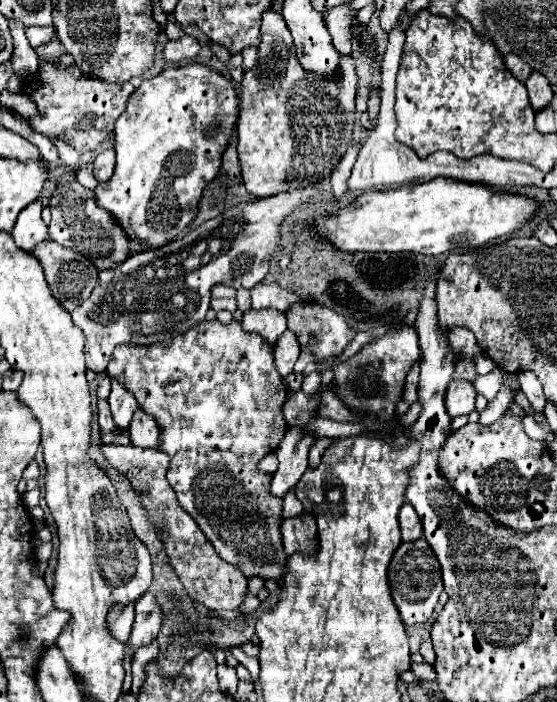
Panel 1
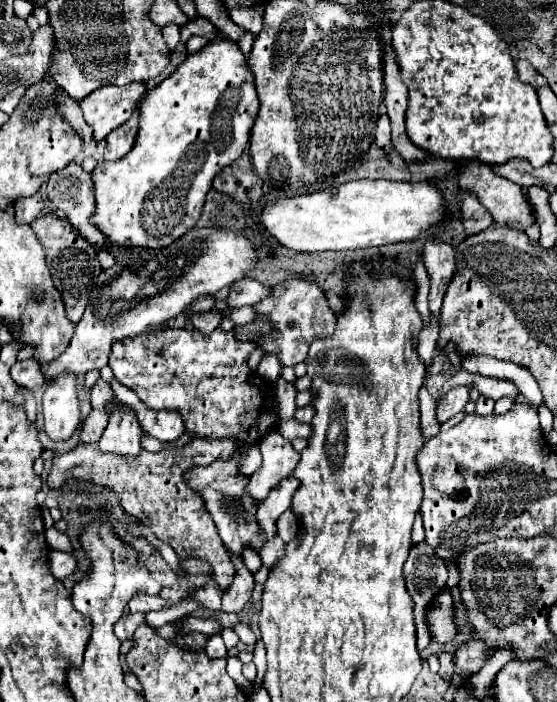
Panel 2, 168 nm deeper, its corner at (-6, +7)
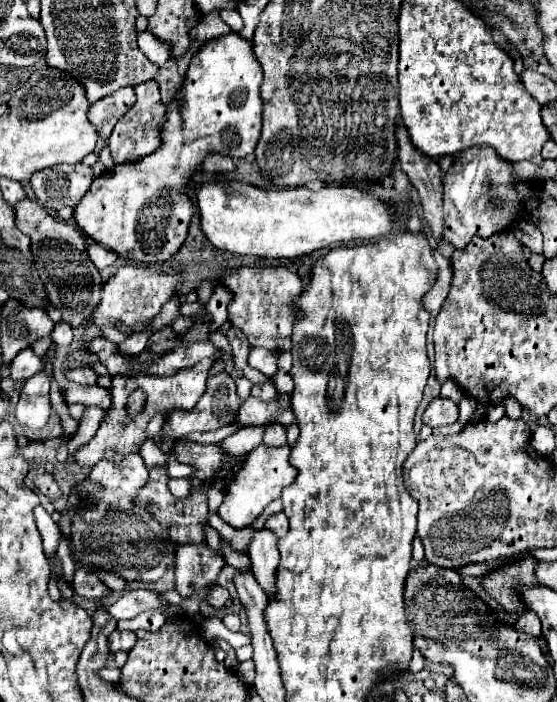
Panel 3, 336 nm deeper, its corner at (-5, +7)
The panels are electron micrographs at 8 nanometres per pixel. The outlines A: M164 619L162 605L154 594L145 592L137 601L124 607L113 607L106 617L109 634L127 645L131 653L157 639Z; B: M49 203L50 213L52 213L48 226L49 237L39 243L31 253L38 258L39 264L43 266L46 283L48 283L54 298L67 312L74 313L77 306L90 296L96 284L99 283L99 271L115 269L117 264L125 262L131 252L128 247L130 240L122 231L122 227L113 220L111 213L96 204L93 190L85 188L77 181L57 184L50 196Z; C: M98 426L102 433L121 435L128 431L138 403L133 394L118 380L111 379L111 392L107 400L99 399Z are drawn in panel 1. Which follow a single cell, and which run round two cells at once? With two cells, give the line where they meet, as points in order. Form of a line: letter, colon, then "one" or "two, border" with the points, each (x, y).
A: two, border (134, 602), (134, 619), (127, 644)
B: two, border (49, 237), (55, 242), (79, 251), (99, 270)
C: two, border (107, 399), (114, 426), (121, 433)

